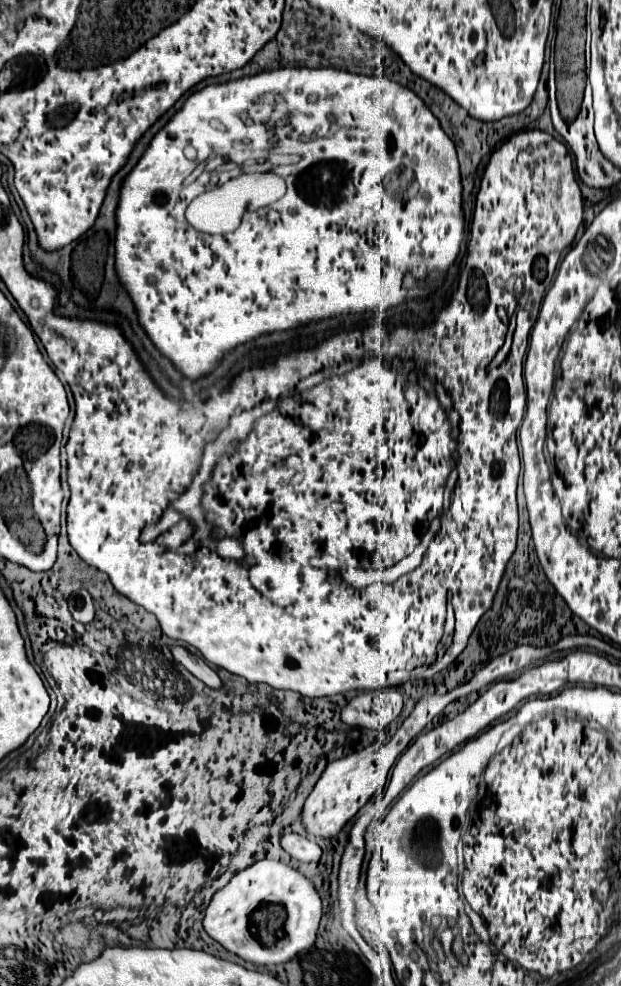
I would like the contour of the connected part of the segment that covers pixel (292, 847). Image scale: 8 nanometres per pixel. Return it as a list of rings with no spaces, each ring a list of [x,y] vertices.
[[[284,833],[280,837],[280,847],[294,859],[306,861],[306,863],[316,863],[322,855],[316,841],[304,837],[304,835],[298,835],[298,833]]]

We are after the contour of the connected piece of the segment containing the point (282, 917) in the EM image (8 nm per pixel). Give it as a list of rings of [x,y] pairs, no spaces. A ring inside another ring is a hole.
[[[262,859],[218,889],[204,913],[204,931],[226,951],[254,965],[278,965],[316,941],[322,901],[314,885],[294,867]]]

